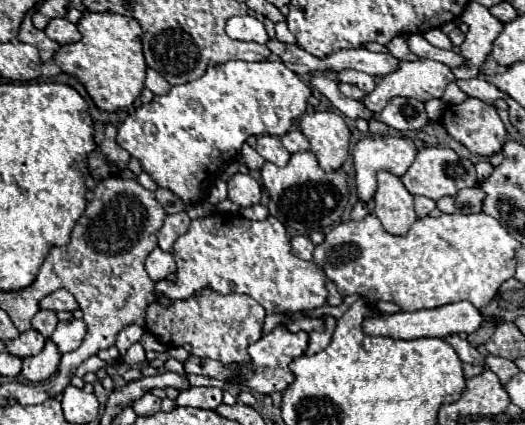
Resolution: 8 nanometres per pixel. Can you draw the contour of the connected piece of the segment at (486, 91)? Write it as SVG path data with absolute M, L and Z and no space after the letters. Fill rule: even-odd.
M457 79L457 85L465 95L481 99L485 103L495 103L497 99L507 99L505 91L501 91L499 87L495 87L489 81L483 81L483 79L467 79L467 81Z

